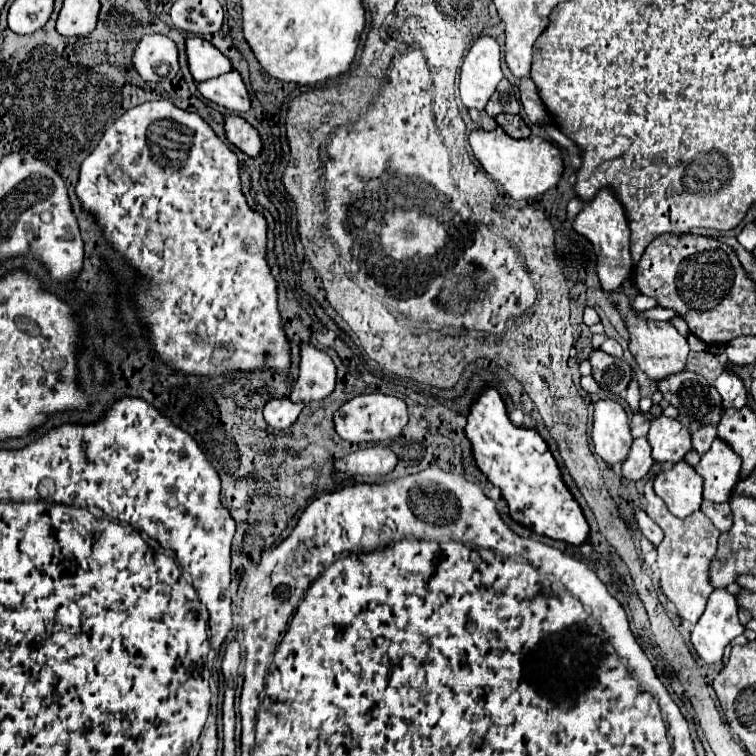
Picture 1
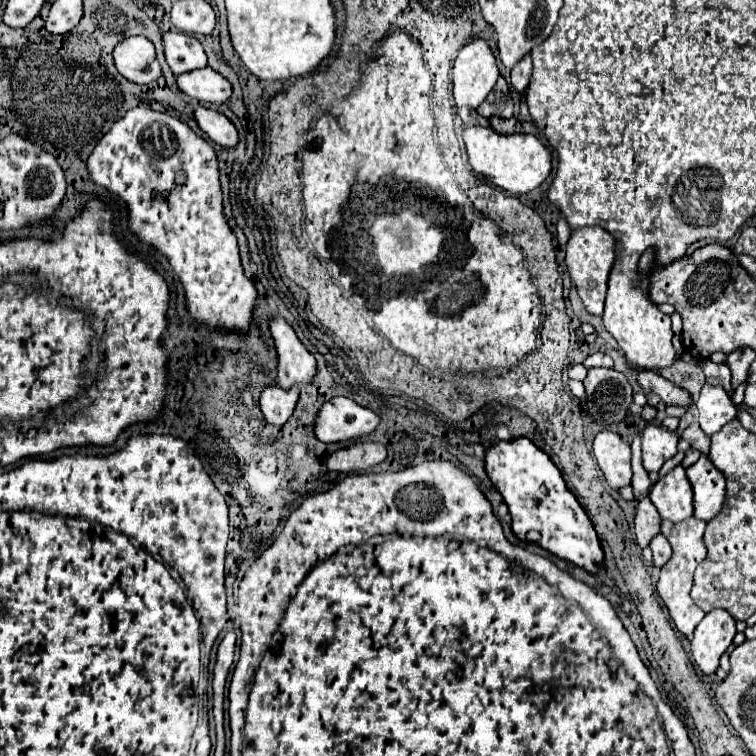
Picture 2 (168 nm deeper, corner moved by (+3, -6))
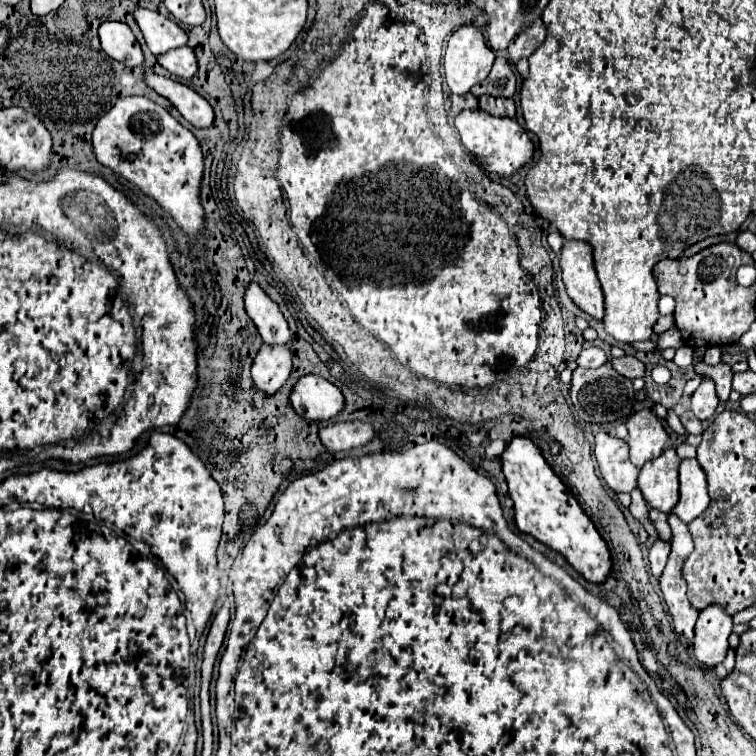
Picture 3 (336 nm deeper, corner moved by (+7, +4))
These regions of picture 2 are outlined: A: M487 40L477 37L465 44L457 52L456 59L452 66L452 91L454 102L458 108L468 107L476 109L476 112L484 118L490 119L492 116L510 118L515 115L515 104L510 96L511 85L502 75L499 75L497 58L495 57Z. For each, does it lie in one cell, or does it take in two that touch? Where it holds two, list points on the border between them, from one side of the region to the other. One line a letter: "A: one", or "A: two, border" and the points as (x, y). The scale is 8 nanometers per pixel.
A: two, border (499, 75), (491, 90), (475, 108)

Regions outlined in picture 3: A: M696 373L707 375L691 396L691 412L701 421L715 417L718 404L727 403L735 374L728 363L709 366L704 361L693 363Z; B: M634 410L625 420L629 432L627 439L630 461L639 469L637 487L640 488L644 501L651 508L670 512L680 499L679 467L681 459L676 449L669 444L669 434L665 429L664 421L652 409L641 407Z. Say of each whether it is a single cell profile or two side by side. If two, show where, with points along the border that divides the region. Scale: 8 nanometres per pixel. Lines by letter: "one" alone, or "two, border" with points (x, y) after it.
A: two, border (706, 376), (714, 383), (715, 394), (721, 402)
B: two, border (668, 445), (656, 457), (646, 461), (638, 468)

